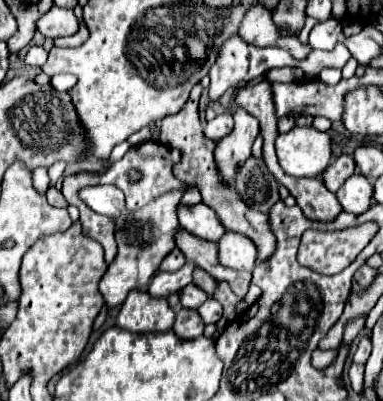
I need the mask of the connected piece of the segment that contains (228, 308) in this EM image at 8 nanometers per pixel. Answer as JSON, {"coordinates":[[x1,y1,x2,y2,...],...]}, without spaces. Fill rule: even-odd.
{"coordinates":[[221,281,221,283,219,283,219,287,217,287,213,299,217,299,217,301,223,305,223,317,221,317,219,323,217,323,219,331,223,331,223,329,227,327,227,323,235,319,235,305,237,305,239,299,235,297,235,293,231,291,231,287,229,287,227,281]]}

